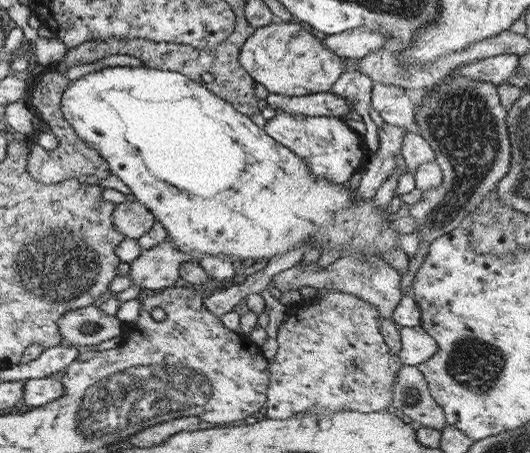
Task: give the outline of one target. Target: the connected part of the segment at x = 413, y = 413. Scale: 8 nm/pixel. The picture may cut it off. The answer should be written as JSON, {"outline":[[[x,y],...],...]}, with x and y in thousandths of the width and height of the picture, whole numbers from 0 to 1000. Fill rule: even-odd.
{"outline":[[[764,806],[749,819],[738,894],[745,898],[749,914],[755,914],[762,925],[787,929],[798,943],[825,947],[825,951],[832,954],[832,947],[845,938],[836,901],[813,876],[806,841],[802,841],[802,828],[791,819],[787,808]]]}

